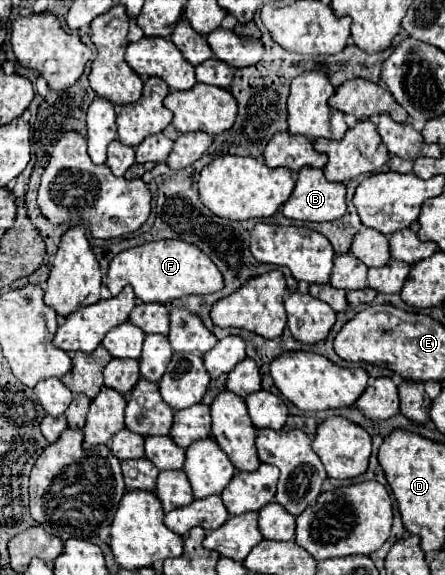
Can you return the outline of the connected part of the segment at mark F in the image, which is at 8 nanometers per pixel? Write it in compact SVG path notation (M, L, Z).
M151 241L117 253L109 263L105 285L111 295L119 295L125 285L131 285L141 301L165 303L193 293L205 295L219 291L223 287L223 277L213 261L209 261L209 257L195 245L189 245L187 241Z

